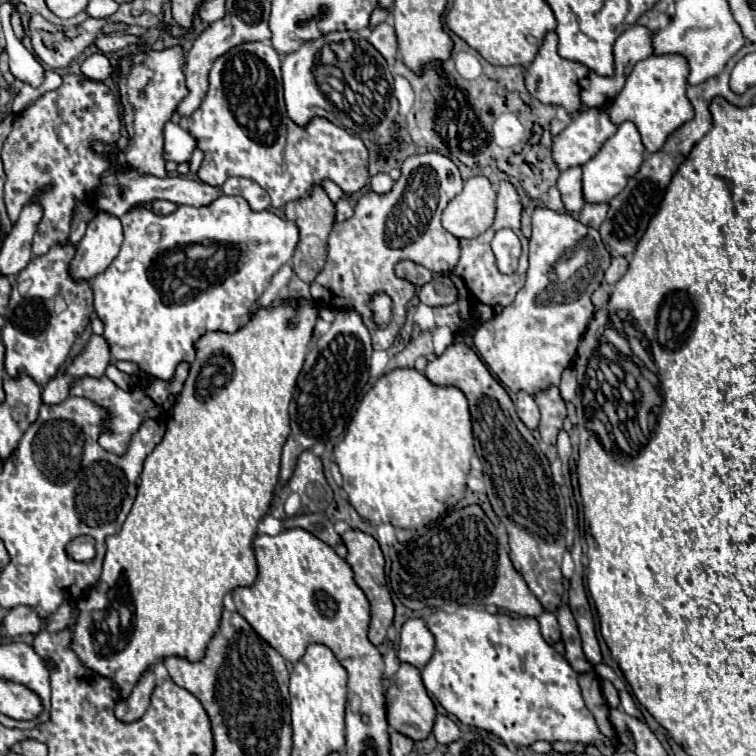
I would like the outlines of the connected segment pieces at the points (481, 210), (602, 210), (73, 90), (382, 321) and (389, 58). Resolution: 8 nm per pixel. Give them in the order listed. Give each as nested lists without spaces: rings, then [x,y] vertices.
[[[472,176],[464,190],[448,202],[442,226],[456,238],[478,238],[496,218],[496,190],[486,176]]]
[[[586,202],[582,212],[580,212],[580,222],[582,224],[588,224],[588,226],[594,226],[598,228],[604,218],[606,218],[606,212],[608,212],[608,204],[606,202],[600,202],[600,204],[592,204],[592,202]]]
[[[66,74],[60,88],[46,92],[14,118],[2,148],[6,172],[4,202],[12,224],[16,224],[26,204],[36,202],[42,206],[42,220],[32,242],[34,256],[42,256],[54,244],[68,240],[72,214],[78,204],[94,204],[94,190],[98,190],[102,174],[110,170],[110,158],[94,154],[94,142],[116,144],[118,138],[120,114],[114,94],[106,84],[76,74]]]
[[[382,292],[370,296],[370,312],[372,312],[374,324],[378,328],[386,328],[392,318],[392,298]]]
[[[384,22],[384,24],[378,24],[370,36],[368,36],[368,42],[386,58],[386,62],[392,66],[396,62],[396,34],[394,34],[394,28]]]

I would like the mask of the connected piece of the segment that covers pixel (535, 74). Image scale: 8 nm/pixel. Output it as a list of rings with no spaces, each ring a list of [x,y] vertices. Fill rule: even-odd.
[[[548,32],[544,44],[538,50],[536,60],[525,71],[524,78],[527,90],[536,100],[540,100],[542,104],[550,104],[550,106],[562,106],[572,116],[578,110],[582,110],[580,80],[584,80],[588,76],[590,76],[590,72],[586,66],[568,62],[558,56],[558,36],[556,36],[556,32]]]

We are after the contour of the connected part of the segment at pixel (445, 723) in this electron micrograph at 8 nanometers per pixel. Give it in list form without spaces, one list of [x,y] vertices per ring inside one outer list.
[[[442,714],[436,718],[432,732],[440,744],[450,744],[460,738],[460,728],[456,726],[456,722],[450,716],[442,716]]]

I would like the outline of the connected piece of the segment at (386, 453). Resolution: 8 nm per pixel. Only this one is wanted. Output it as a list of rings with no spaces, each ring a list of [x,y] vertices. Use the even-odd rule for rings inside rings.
[[[396,368],[388,374],[384,374],[372,390],[368,390],[368,394],[362,398],[344,438],[334,446],[334,462],[338,464],[340,468],[340,474],[344,478],[344,492],[348,494],[348,500],[350,504],[354,506],[354,510],[362,516],[362,520],[366,522],[374,522],[374,524],[382,524],[382,522],[390,522],[392,526],[396,528],[406,528],[406,530],[418,530],[418,528],[424,528],[426,524],[430,524],[432,520],[436,520],[438,516],[442,516],[444,512],[448,512],[454,504],[458,504],[462,498],[464,498],[464,492],[467,492],[467,482],[469,479],[473,479],[475,484],[481,485],[486,489],[483,475],[482,460],[476,454],[474,448],[474,436],[472,436],[472,420],[470,420],[470,410],[468,410],[468,400],[466,396],[454,388],[454,386],[436,386],[432,384],[422,372],[414,370],[414,368]]]

